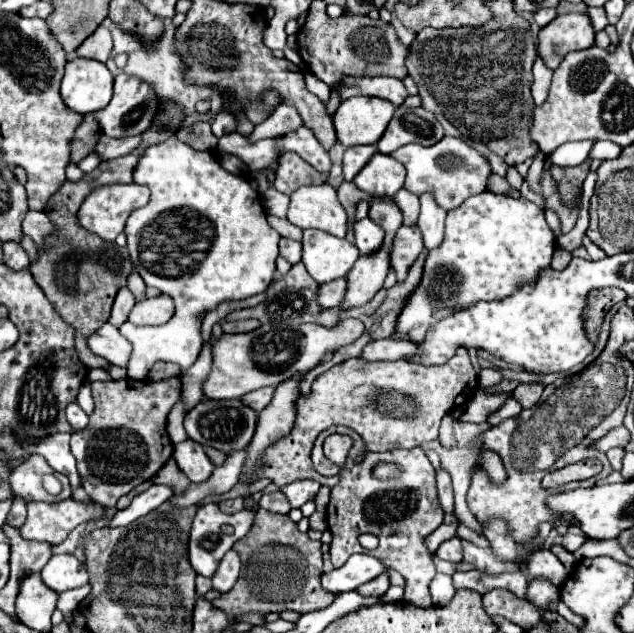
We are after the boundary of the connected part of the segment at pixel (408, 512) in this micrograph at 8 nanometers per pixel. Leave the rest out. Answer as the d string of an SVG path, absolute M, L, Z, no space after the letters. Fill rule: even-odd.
M344 426L331 427L323 431L313 446L313 466L323 476L339 476L339 484L331 490L331 502L327 506L327 526L333 534L331 542L331 560L335 568L341 568L351 554L369 554L359 544L359 536L369 532L379 538L379 560L397 572L407 580L405 584L405 602L417 604L417 606L431 606L431 594L429 584L435 578L435 566L431 560L429 550L425 548L425 538L443 524L443 508L437 498L437 486L435 486L435 468L427 460L425 452L415 448L395 449L379 454L365 454L365 460L361 464L355 462L355 456L363 450L363 440L357 438L355 431ZM332 433L348 435L353 439L353 448L349 450L347 462L343 466L333 464L323 454L323 440ZM381 462L397 462L401 466L401 474L393 478L377 478L373 474L373 468Z

